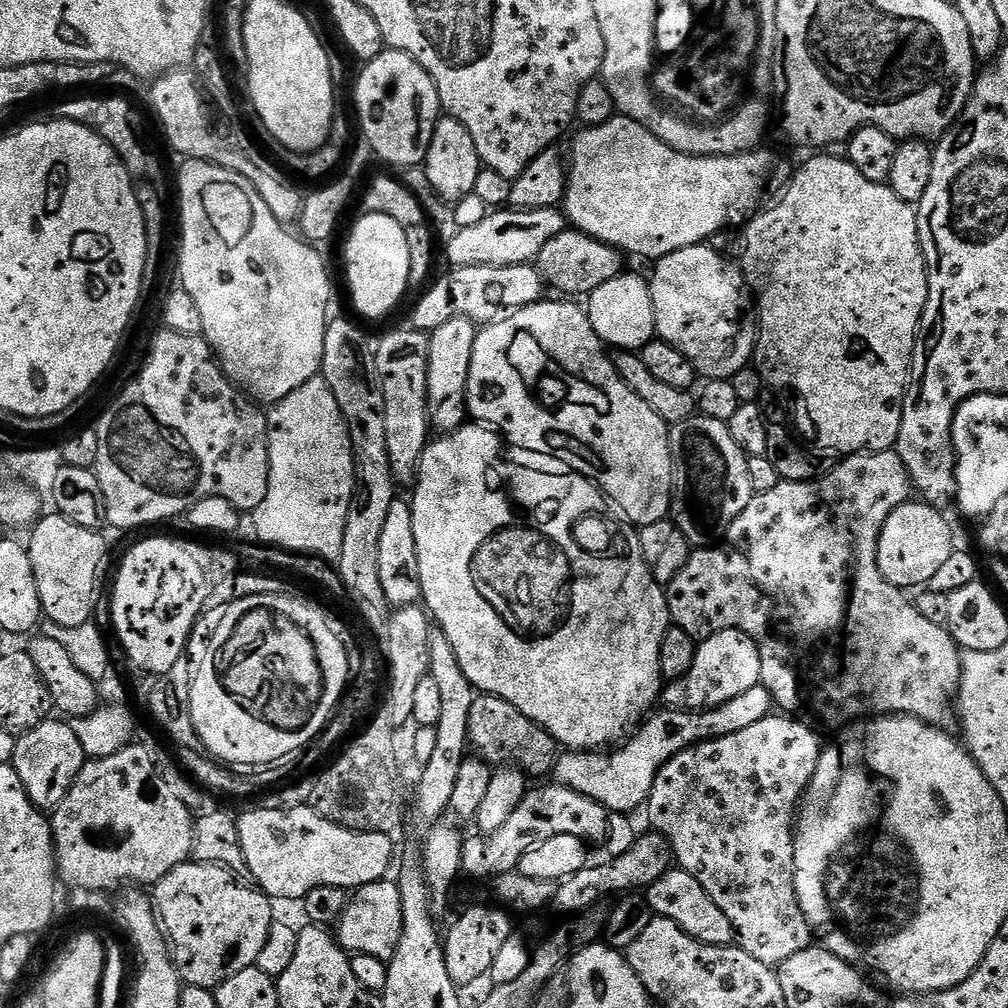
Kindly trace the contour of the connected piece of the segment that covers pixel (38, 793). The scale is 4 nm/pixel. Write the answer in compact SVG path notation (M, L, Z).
M49 718L37 728L23 733L16 741L14 758L11 762L18 778L22 778L22 786L30 802L35 808L41 810L55 810L60 805L62 798L66 798L70 790L73 778L78 775L86 763L82 743L74 734L71 723L60 720Z

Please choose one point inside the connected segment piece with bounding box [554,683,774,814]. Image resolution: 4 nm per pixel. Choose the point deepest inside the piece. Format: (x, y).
(623, 781)

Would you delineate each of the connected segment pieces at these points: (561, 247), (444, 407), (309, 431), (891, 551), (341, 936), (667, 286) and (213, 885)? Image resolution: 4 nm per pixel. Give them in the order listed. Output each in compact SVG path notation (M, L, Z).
M566 230L558 234L558 238L550 238L546 246L542 246L538 257L538 267L540 275L544 278L544 283L549 289L557 288L557 293L568 298L587 297L602 282L610 282L610 278L619 276L625 271L625 253L620 249L603 244L601 240L595 240L592 236L587 236L584 232Z
M453 316L450 322L438 326L428 341L428 423L437 433L447 434L463 428L468 415L468 371L474 354L474 342L478 328L465 316Z
M317 378L306 382L298 390L294 390L285 400L279 400L271 405L268 417L268 489L266 498L257 506L256 511L251 513L250 520L256 527L256 536L259 543L264 546L283 548L292 554L311 554L320 557L325 562L339 561L342 554L342 534L346 534L346 514L350 514L350 502L356 493L356 463L352 457L352 439L348 433L348 423L340 413L338 402L334 394L324 384L323 379Z
M923 502L903 504L888 515L880 540L876 543L878 566L886 582L901 590L930 584L954 549L952 528L944 521L944 515L943 511Z
M385 878L370 882L351 893L346 910L334 925L337 944L349 954L360 953L383 962L394 958L396 943L402 938L402 902L400 885L395 879Z
M707 243L695 244L689 248L678 250L674 254L666 254L662 259L655 261L653 268L656 269L653 270L652 276L650 275L650 294L654 302L654 322L656 323L657 337L667 342L670 346L682 350L682 354L686 354L686 358L690 358L690 362L695 366L697 373L701 377L710 380L727 380L734 374L738 374L738 370L749 367L756 351L758 328L754 323L754 300L750 295L750 289L744 279L743 271L737 265L735 268L728 260L731 259L725 253L716 251L715 248Z
M189 862L170 870L154 886L156 915L170 941L176 971L187 986L215 990L238 970L253 967L262 946L266 946L266 934L270 934L274 919L273 901L236 880L221 864Z

